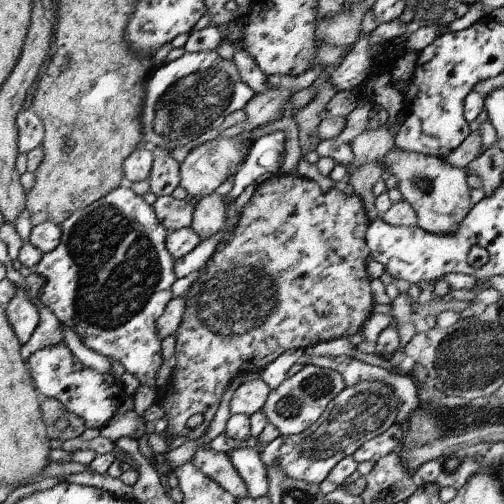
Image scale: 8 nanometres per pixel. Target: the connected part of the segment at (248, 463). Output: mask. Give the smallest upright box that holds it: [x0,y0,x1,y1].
[228,448,268,498]

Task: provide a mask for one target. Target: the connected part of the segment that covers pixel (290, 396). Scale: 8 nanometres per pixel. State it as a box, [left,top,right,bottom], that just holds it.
[261,365,345,438]

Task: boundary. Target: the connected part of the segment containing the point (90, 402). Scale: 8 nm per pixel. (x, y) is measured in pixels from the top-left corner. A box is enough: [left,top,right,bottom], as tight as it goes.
[27,342,126,429]

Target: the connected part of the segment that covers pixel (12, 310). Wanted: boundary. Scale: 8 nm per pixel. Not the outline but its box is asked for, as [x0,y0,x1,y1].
[5,285,39,345]

